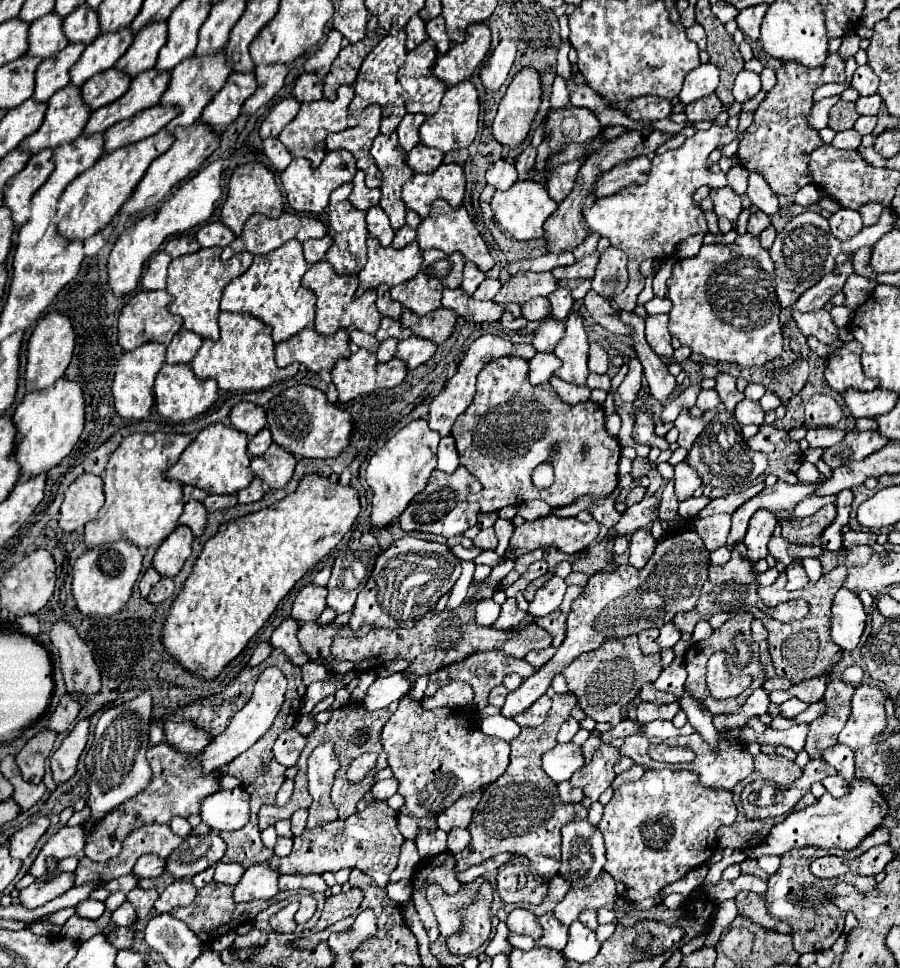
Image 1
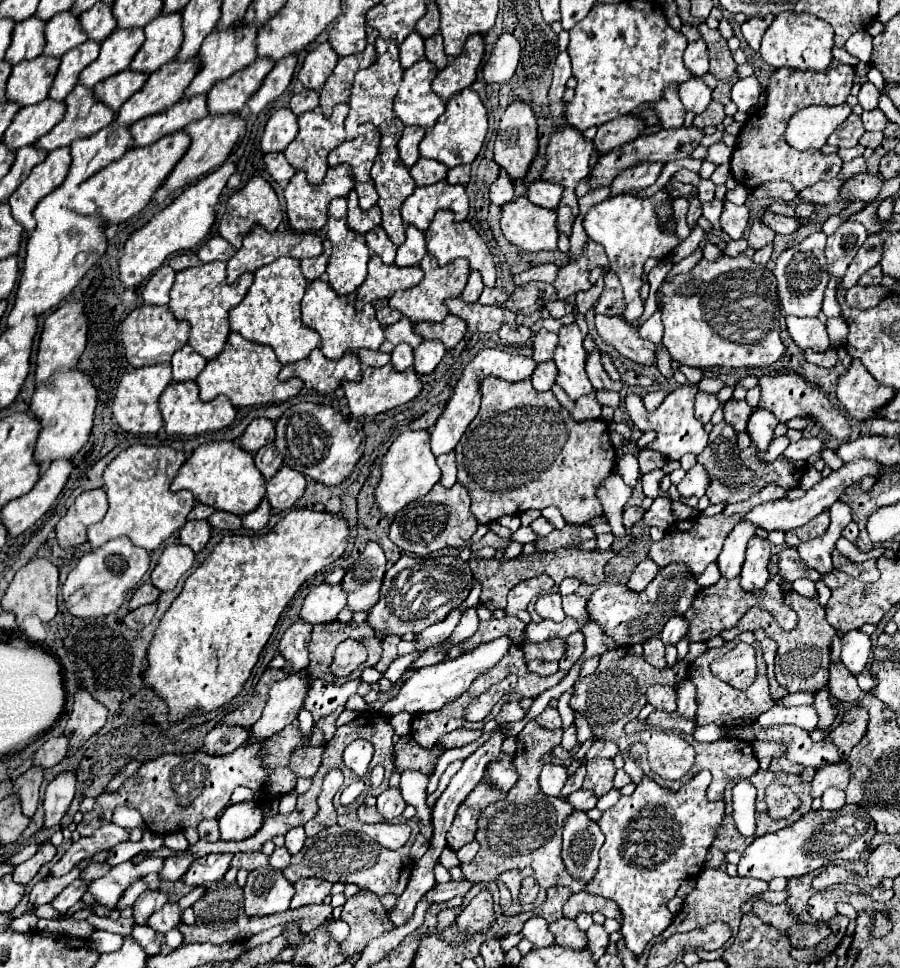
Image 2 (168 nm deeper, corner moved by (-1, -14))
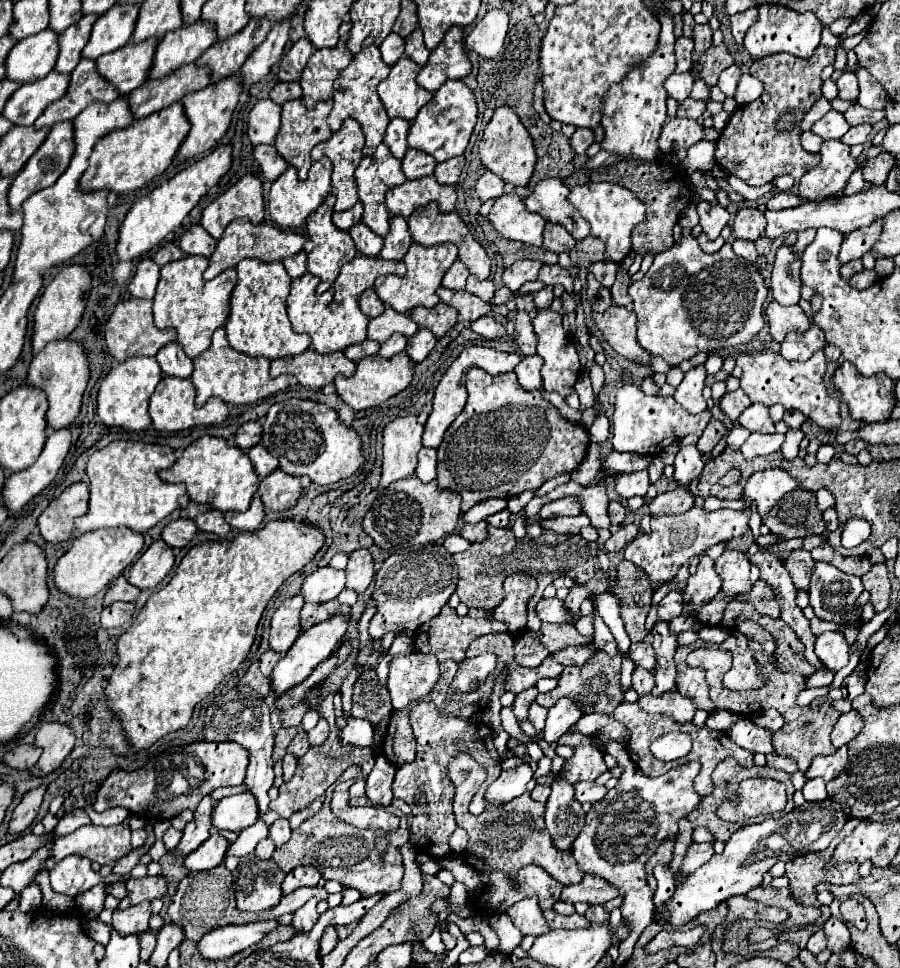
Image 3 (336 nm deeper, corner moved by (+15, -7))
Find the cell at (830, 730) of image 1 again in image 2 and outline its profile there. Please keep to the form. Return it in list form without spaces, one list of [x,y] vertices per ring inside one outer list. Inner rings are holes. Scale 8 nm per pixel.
[[[854,706],[850,710],[846,710],[842,722],[822,740],[822,742],[832,742],[836,744],[840,758],[846,760],[850,750],[860,742],[860,738],[866,732],[866,724],[868,724],[868,712],[860,706]]]

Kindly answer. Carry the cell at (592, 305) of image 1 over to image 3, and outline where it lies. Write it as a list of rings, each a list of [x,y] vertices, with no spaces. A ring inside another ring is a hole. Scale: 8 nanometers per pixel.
[[[612,305],[604,313],[594,313],[594,323],[618,355],[640,365],[652,363],[652,355],[636,341],[636,313],[632,309]]]

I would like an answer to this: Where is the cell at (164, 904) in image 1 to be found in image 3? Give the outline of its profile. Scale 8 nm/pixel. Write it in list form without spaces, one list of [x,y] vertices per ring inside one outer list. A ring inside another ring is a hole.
[[[138,903],[124,911],[114,911],[112,915],[112,927],[120,935],[136,935],[148,931],[148,919],[150,919],[150,903]]]

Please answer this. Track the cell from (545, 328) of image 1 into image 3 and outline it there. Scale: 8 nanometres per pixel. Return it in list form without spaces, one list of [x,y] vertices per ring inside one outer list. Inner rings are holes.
[[[526,311],[516,313],[516,343],[524,355],[536,353],[536,333],[532,327],[532,319]]]

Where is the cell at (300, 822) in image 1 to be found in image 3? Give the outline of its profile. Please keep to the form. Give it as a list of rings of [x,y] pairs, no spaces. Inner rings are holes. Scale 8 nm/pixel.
[[[278,819],[276,823],[270,825],[270,839],[274,841],[276,847],[282,847],[284,843],[288,843],[290,833],[292,833],[292,829],[288,825],[288,819]]]

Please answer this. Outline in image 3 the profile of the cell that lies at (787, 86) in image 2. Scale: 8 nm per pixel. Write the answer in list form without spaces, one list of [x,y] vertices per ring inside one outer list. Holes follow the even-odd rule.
[[[820,45],[810,59],[800,59],[788,53],[768,55],[756,59],[750,67],[750,75],[758,77],[764,83],[762,105],[760,101],[738,107],[728,125],[724,127],[720,139],[716,141],[716,163],[728,173],[752,187],[772,183],[778,175],[792,175],[796,181],[814,169],[820,161],[818,153],[806,153],[800,145],[800,127],[792,125],[788,129],[778,129],[778,119],[782,113],[806,113],[822,97],[822,79],[820,73],[826,65],[834,61],[834,49]]]

